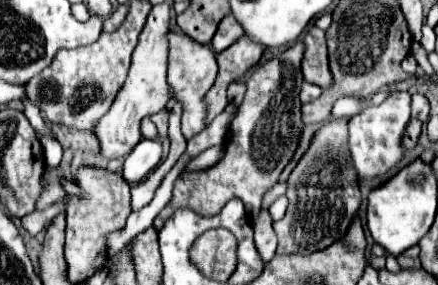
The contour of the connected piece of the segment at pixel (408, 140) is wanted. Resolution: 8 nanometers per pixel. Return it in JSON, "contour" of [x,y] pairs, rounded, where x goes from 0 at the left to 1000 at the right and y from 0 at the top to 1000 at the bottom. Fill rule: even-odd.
{"contour":[[[936,418],[936,432],[932,432],[932,446],[927,446],[927,474],[918,474],[918,495],[922,495],[922,523],[927,530],[936,530],[936,523],[945,523],[945,509],[954,502],[954,481],[959,481],[959,446],[963,446],[963,432],[954,425],[954,418]]]}

